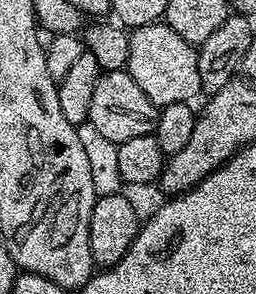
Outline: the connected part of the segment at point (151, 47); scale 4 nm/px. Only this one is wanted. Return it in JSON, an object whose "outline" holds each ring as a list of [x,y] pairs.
{"outline":[[[163,21],[132,28],[127,70],[135,85],[139,85],[139,89],[143,89],[159,109],[176,103],[189,103],[196,95],[202,94],[197,47],[183,41],[183,37]]]}

